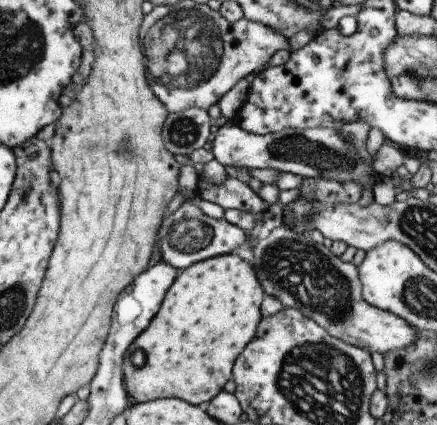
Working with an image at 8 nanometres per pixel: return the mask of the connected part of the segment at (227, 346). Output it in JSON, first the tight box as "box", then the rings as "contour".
{"box":[122,254,264,406],"contour":[[[235,254],[185,267],[173,279],[147,328],[124,352],[122,379],[130,402],[181,399],[203,406],[211,400],[232,378],[234,360],[254,337],[264,295],[251,265]]]}

